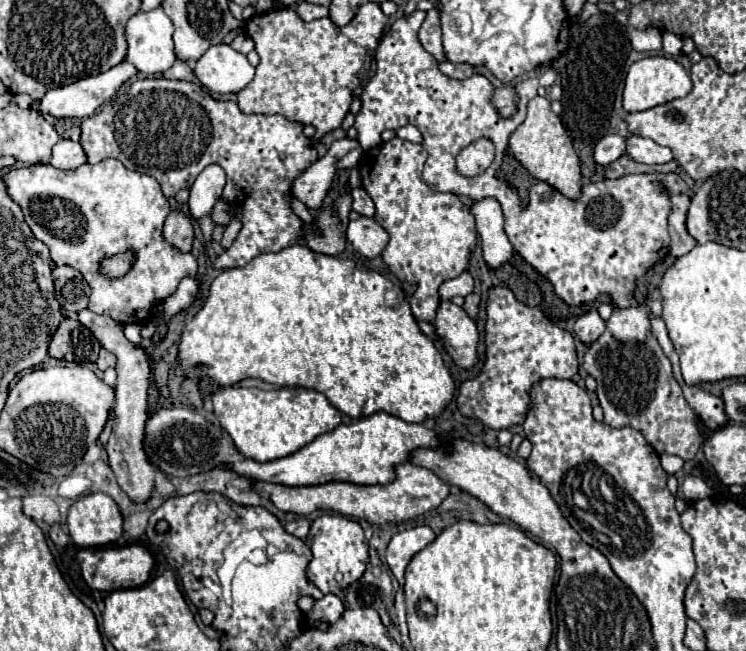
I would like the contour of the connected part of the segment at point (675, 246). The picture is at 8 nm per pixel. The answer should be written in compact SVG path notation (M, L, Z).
M681 193L681 195L673 195L671 201L673 201L673 209L669 213L669 235L671 235L669 249L673 257L681 257L697 245L697 241L685 229L685 215L687 215L691 199L685 193Z

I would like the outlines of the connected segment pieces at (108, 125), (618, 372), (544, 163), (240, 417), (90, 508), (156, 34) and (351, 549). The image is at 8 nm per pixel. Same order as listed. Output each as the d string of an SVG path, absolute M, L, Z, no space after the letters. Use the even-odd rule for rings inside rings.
M137 79L115 99L105 103L95 115L81 121L81 147L85 149L89 163L115 157L127 169L153 175L161 183L165 197L173 197L179 189L191 187L199 171L207 165L221 165L227 178L221 198L233 205L233 213L239 213L243 221L233 245L215 261L219 269L225 269L243 267L261 253L281 251L299 237L301 219L289 207L291 185L295 177L317 161L317 151L313 151L311 141L303 135L303 127L305 125L281 115L245 115L235 101L213 99L201 85L189 81Z
M647 301L625 309L615 307L603 335L589 345L583 369L597 381L597 397L607 425L633 427L643 433L657 453L671 453L691 461L703 437L699 435L695 413L671 373L671 363L651 333L649 315L651 307Z
M535 97L527 105L527 119L517 127L517 131L509 139L509 149L513 151L515 159L535 177L569 199L581 197L581 163L573 149L573 141L567 135L561 119L551 111L547 97Z
M221 387L211 395L215 417L231 435L237 449L253 461L275 461L287 457L311 443L317 435L335 429L341 423L341 413L327 401L327 397L313 389L243 389Z
M91 493L71 505L67 527L79 547L103 547L123 535L123 517L109 495Z
M161 7L147 11L147 13L137 13L129 19L125 37L127 37L127 59L145 75L159 76L163 71L167 71L175 63L175 47L173 47L173 23L171 19L163 13Z
M323 515L311 523L309 535L305 539L309 545L313 559L307 567L307 577L321 589L321 593L339 593L353 581L357 581L369 563L367 555L367 539L359 523L351 521L343 515Z

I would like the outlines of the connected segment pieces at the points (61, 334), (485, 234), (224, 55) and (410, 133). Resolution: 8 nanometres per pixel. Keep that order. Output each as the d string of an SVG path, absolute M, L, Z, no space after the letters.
M63 319L51 339L49 355L55 359L87 363L97 361L99 349L101 343L87 327L83 327L77 319Z
M483 199L473 203L471 213L475 215L477 233L481 235L483 259L491 271L499 269L513 257L513 245L503 231L503 213L495 199Z
M213 45L195 65L195 75L205 89L217 95L239 93L253 81L255 67L229 45Z
M405 125L405 127L397 129L395 133L397 133L397 137L407 139L407 141L411 141L411 143L421 143L421 141L423 141L423 137L421 137L419 129L417 129L417 127L413 127L413 125Z

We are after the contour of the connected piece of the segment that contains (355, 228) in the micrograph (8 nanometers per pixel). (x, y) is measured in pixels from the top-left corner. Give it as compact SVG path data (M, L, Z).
M359 217L357 221L349 223L347 239L357 253L361 253L367 259L373 259L373 257L381 255L381 251L385 249L389 235L375 219Z

